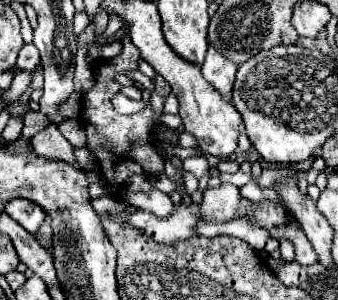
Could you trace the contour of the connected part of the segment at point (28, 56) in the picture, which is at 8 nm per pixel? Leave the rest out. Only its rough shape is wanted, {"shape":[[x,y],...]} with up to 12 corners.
{"shape":[[33,43],[25,44],[16,65],[35,70],[41,57]]}

